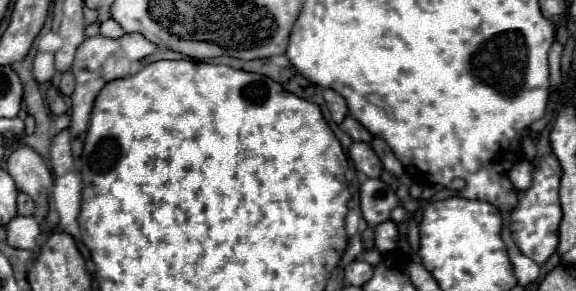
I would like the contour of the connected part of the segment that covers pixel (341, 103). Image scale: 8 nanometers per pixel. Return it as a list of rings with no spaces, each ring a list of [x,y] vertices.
[[[326,89],[326,91],[324,91],[324,99],[326,99],[326,105],[328,105],[330,113],[332,113],[332,121],[340,125],[340,123],[344,121],[344,117],[348,115],[348,107],[346,107],[344,97],[340,97],[336,91]]]

